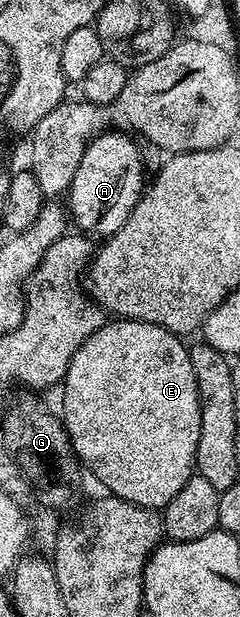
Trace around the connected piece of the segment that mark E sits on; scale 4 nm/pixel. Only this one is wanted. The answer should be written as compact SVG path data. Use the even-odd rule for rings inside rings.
M110 319L102 328L95 330L95 334L88 336L83 342L83 346L79 346L79 350L75 350L63 381L65 393L61 396L61 408L59 407L59 415L69 435L73 453L81 461L84 471L88 475L90 472L105 487L104 491L108 495L118 496L127 502L135 502L139 506L147 506L158 510L164 510L171 502L171 498L175 498L175 494L179 494L179 490L183 490L183 486L187 486L189 479L195 475L197 466L201 403L199 402L199 390L195 382L195 370L191 370L189 349L186 341L181 340L184 339L178 333L169 332L165 328L148 324L142 320Z

